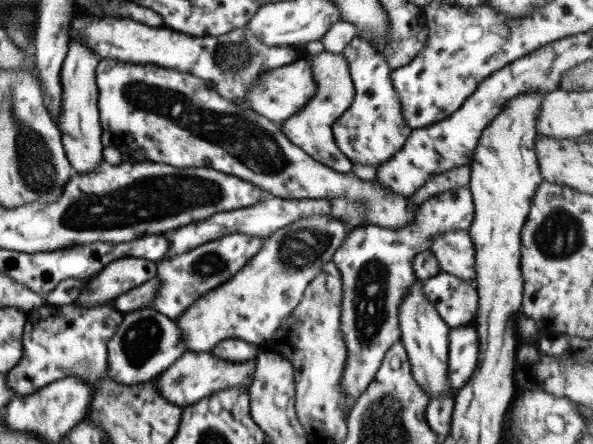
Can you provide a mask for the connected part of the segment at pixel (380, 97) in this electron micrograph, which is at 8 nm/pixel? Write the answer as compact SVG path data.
M358 35L341 54L348 61L355 94L350 107L333 123L336 144L351 162L373 165L378 169L406 144L412 130L402 116L400 98L390 78L393 69L372 44Z

